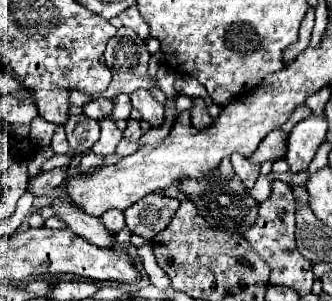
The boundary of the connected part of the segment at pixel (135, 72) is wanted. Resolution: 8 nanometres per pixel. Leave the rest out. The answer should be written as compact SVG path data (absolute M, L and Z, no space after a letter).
M118 28L116 32L116 38L112 38L106 46L106 52L104 52L104 58L106 58L106 66L112 70L112 86L103 93L98 93L94 96L89 96L78 92L76 90L70 91L70 104L71 106L82 107L84 104L96 100L98 98L114 99L118 94L132 94L134 90L138 88L144 88L144 90L150 90L154 88L154 82L148 74L148 58L150 58L150 52L146 50L146 44L136 38L136 34L132 34L132 30L128 28Z

